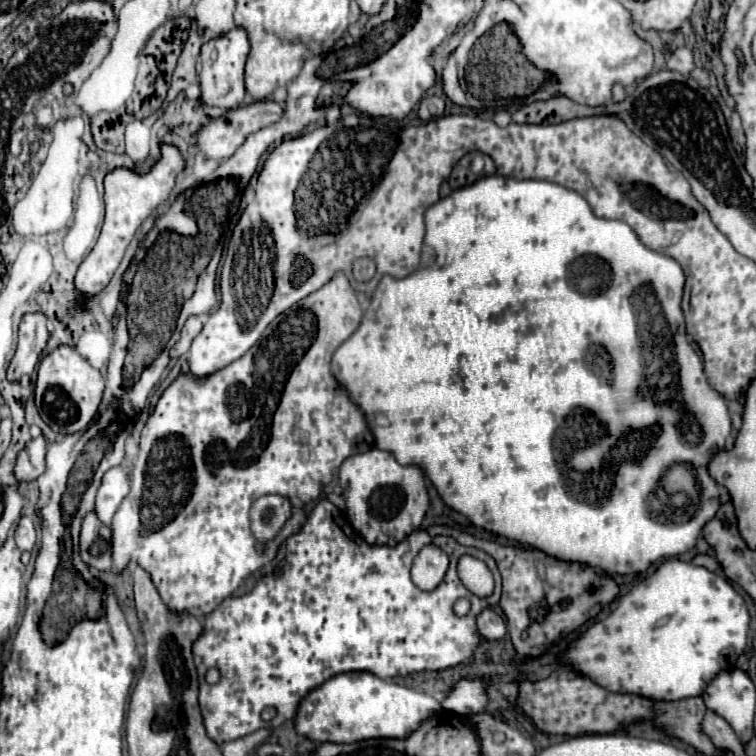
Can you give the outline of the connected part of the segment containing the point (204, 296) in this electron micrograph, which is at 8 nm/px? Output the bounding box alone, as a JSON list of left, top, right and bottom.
[177,243,224,332]

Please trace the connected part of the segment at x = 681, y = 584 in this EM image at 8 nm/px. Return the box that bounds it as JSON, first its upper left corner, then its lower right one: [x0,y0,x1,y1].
[561,560,751,700]

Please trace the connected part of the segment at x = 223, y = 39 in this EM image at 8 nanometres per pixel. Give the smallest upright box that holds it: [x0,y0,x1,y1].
[201,26,249,108]

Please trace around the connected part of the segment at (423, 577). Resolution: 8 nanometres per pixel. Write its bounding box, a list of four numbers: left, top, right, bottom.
[411,544,447,590]

